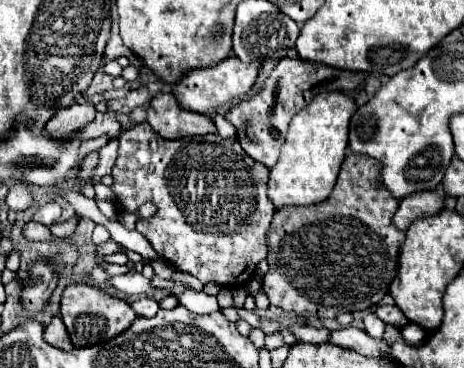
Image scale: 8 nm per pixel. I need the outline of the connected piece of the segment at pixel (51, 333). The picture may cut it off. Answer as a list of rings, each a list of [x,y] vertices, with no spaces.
[[[60,315],[52,317],[50,325],[46,325],[46,329],[44,329],[44,339],[46,339],[46,343],[50,343],[50,345],[54,345],[54,347],[58,347],[58,349],[62,349],[62,351],[70,351],[70,349],[72,349],[70,337],[68,337],[68,333],[66,333],[66,327],[64,327]]]

